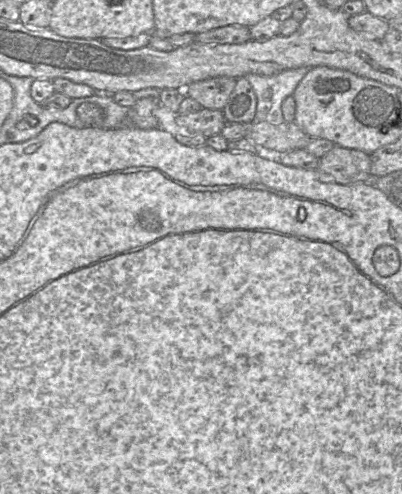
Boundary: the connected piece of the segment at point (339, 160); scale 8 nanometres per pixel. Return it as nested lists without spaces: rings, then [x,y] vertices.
[[[335,145],[320,158],[318,170],[339,184],[366,182],[371,177],[370,154]]]

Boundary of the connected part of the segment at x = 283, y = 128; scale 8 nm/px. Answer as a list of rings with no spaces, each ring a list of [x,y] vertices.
[[[253,121],[246,124],[246,137],[257,146],[263,146],[278,152],[305,149],[311,137],[293,122],[271,124],[265,121]]]

